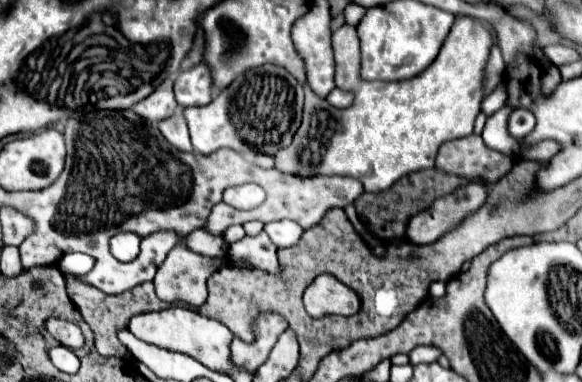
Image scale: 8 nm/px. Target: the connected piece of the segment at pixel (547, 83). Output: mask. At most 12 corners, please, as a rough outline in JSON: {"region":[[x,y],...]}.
{"region":[[544,67],[542,89],[546,93],[560,83],[556,67]]}

